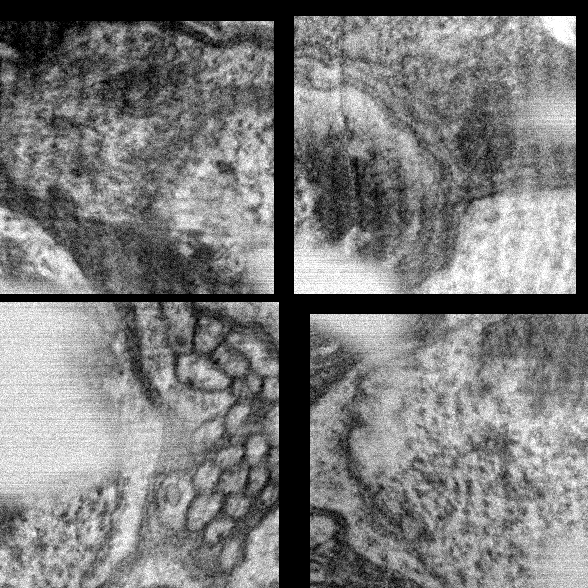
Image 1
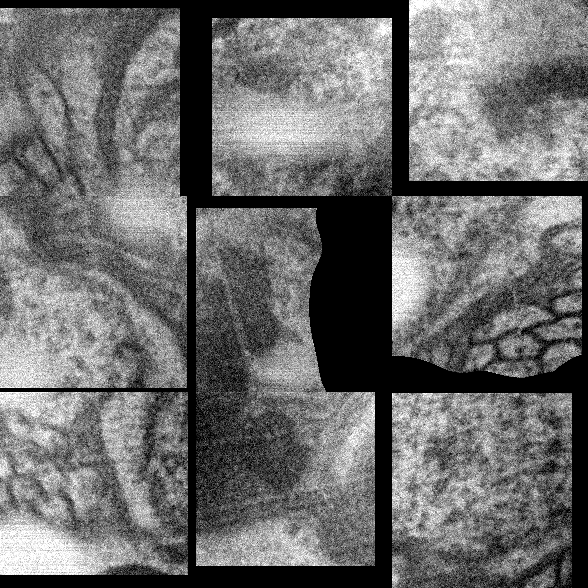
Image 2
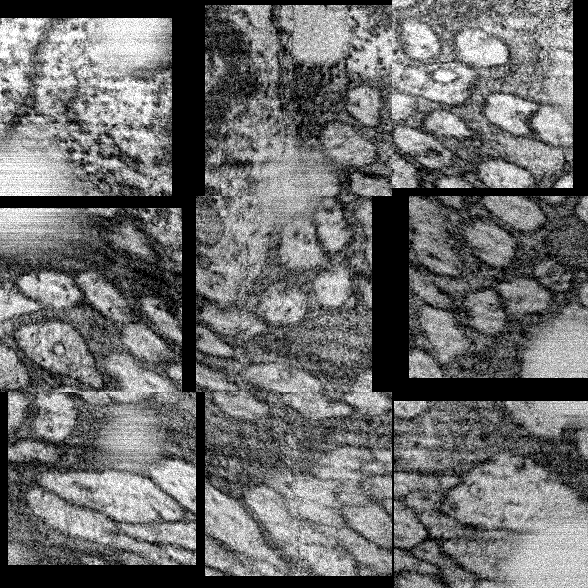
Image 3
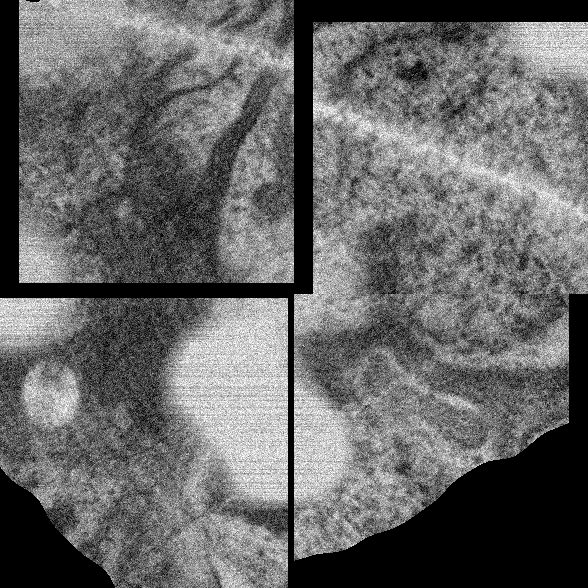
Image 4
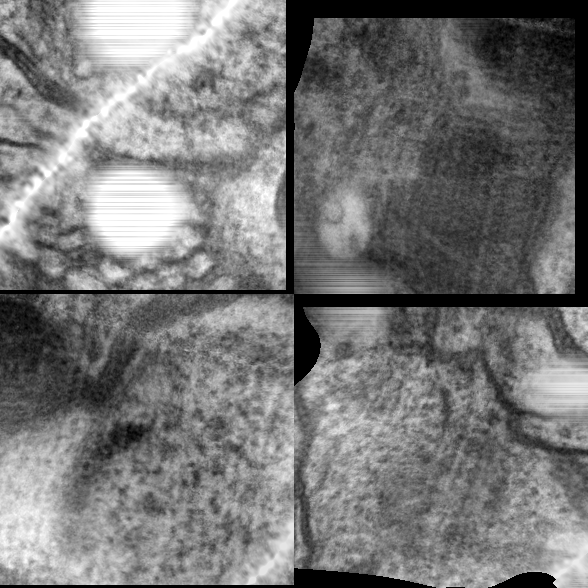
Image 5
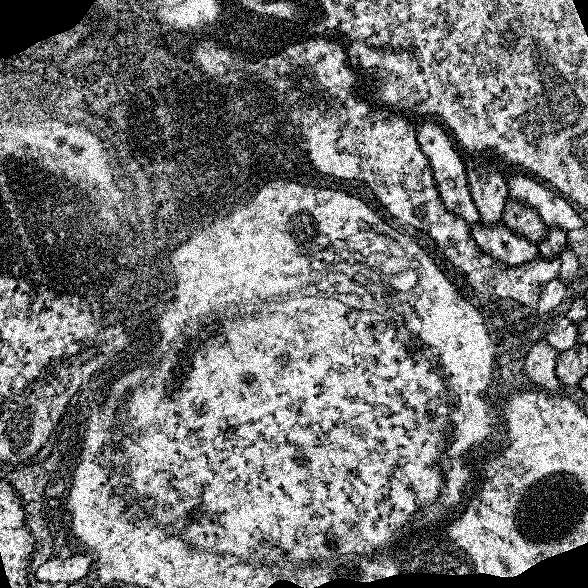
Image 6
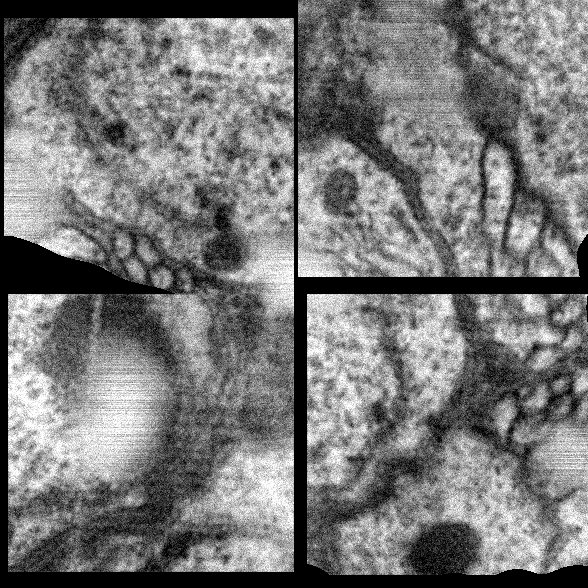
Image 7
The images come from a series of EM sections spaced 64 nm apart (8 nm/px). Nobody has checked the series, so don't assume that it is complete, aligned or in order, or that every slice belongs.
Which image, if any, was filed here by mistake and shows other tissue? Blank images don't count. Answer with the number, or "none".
3

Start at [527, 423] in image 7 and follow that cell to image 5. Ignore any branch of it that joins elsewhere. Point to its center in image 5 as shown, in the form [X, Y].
[180, 241]

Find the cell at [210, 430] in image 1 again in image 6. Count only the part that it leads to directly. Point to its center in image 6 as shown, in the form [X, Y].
[554, 293]

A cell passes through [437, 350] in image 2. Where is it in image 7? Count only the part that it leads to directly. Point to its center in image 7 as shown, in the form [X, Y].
[124, 243]

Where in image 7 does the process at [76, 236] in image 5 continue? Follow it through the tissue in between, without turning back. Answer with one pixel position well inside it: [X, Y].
[574, 340]

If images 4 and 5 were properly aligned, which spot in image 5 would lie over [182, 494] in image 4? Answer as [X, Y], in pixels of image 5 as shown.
[441, 37]

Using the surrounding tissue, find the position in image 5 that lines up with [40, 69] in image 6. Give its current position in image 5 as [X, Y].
[386, 67]

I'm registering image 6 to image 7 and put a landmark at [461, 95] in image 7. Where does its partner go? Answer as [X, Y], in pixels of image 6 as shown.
[369, 92]

